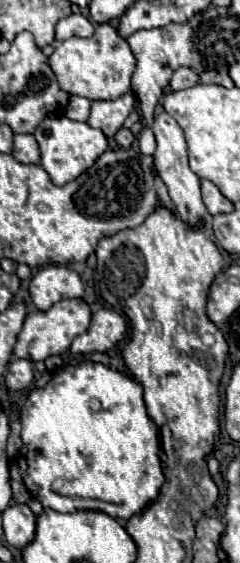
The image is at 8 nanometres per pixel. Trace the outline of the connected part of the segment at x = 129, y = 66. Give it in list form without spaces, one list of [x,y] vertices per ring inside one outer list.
[[[99,24],[91,38],[75,36],[55,46],[55,52],[49,56],[49,66],[65,92],[89,100],[115,100],[121,94],[131,92],[129,82],[135,66],[135,56],[127,40],[111,24]]]

